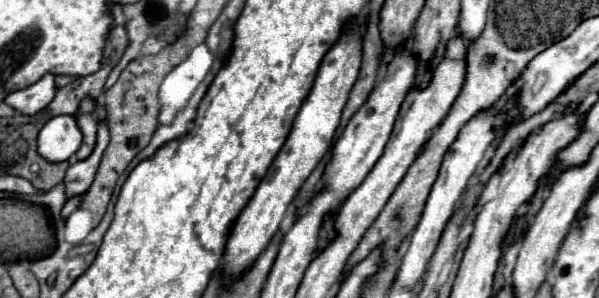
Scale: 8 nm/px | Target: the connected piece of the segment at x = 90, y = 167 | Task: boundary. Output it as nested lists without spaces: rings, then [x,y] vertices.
[[[101,122],[99,124],[99,132],[97,132],[97,144],[95,144],[95,150],[91,152],[91,156],[81,160],[81,162],[71,164],[67,174],[65,174],[65,188],[67,188],[67,196],[69,198],[89,190],[107,144],[109,144],[109,130],[107,130],[105,122]]]

